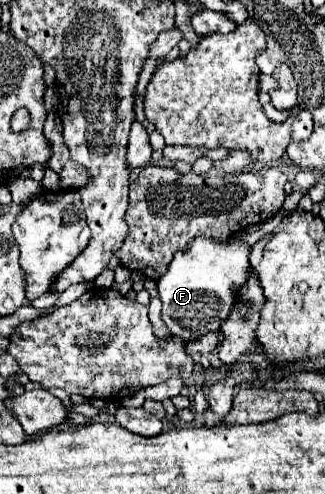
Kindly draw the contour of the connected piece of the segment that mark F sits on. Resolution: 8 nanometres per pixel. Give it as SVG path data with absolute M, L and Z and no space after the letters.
M194 238L186 250L176 252L168 272L158 280L162 320L170 334L192 340L220 330L234 304L234 290L248 278L248 266L248 246L242 240L214 242L210 238Z

